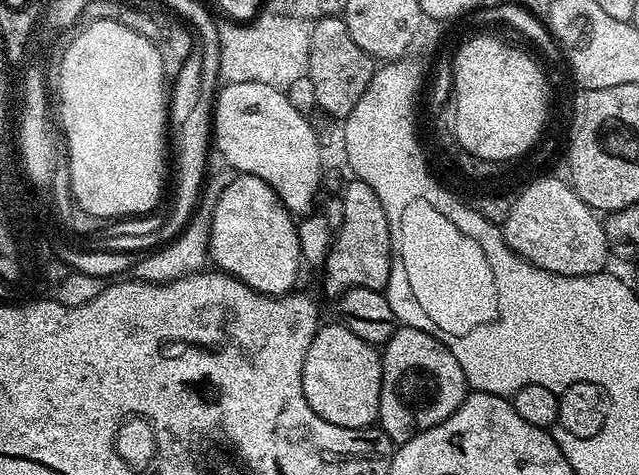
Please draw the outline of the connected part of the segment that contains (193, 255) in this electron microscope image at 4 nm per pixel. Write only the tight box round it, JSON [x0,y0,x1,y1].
[132,152,235,282]

